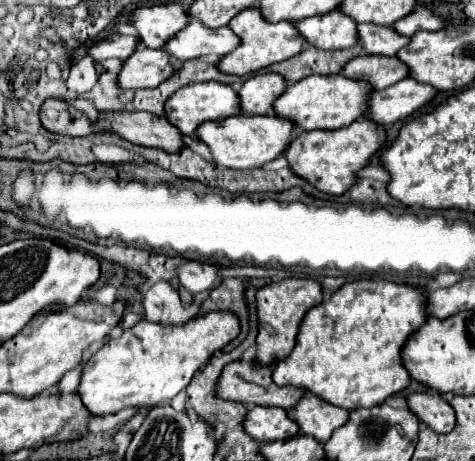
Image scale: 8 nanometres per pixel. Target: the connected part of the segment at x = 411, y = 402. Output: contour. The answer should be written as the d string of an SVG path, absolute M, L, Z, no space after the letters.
M418 392L418 394L408 394L406 396L408 410L424 422L430 430L438 434L446 434L454 428L456 424L456 414L452 406L438 394L438 392Z

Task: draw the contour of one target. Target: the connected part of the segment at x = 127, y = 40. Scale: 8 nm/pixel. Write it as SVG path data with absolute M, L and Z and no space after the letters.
M110 34L104 40L96 42L90 46L88 56L92 56L94 62L102 62L106 58L120 58L126 60L138 46L136 36L120 36L120 34Z

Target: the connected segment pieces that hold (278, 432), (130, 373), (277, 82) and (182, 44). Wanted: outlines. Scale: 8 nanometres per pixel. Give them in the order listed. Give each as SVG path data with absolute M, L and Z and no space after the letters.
M254 406L244 418L244 432L258 442L288 440L288 436L298 434L298 424L294 424L282 408Z
M210 312L208 316L194 318L176 328L140 320L134 328L120 332L116 338L108 338L82 366L82 378L76 392L94 416L116 414L124 408L154 408L168 404L190 384L194 372L198 372L212 354L222 350L238 334L240 324L232 312Z
M256 74L238 90L242 114L272 114L272 102L284 92L286 80L278 74Z
M190 20L180 32L176 32L176 36L172 36L164 44L164 50L172 58L184 62L208 54L224 56L232 52L238 44L240 44L238 36L228 26L212 30L202 26L198 20Z

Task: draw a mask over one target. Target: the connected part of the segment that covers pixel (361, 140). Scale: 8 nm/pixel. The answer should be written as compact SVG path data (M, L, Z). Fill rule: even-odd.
M360 118L350 126L338 130L302 132L290 140L282 156L288 160L292 172L296 172L296 176L304 176L304 180L308 180L308 184L312 184L316 190L340 196L356 182L354 174L368 164L368 160L380 150L382 142L384 132L378 134L376 124L366 118Z

